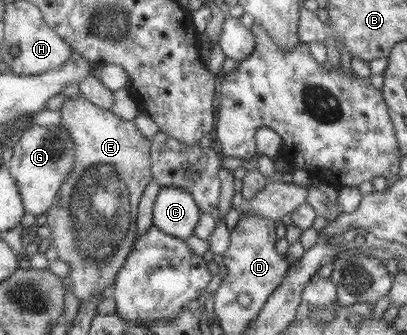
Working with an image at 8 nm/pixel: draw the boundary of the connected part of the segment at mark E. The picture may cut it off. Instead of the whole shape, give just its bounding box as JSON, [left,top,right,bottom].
[47,97,153,306]

